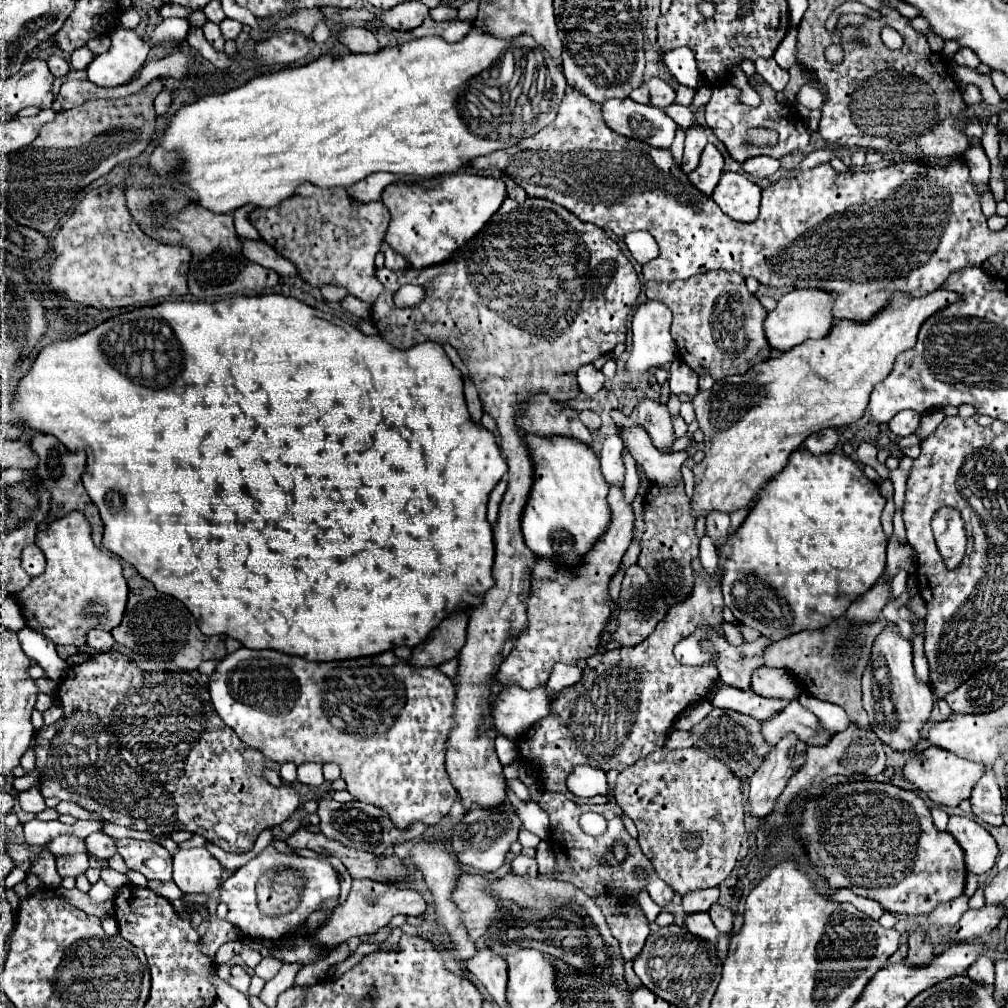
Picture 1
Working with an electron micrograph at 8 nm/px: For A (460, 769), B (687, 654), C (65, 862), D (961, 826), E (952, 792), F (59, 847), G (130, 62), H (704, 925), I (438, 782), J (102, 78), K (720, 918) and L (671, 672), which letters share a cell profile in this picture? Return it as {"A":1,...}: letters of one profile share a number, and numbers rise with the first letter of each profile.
{"A":1,"B":2,"C":3,"D":4,"E":5,"F":6,"G":7,"H":8,"I":9,"J":7,"K":10,"L":11}

